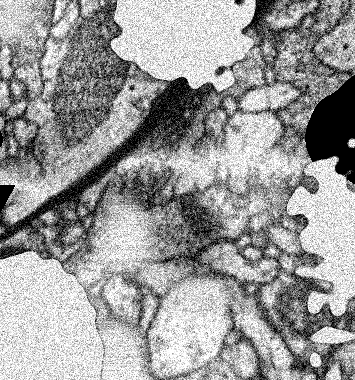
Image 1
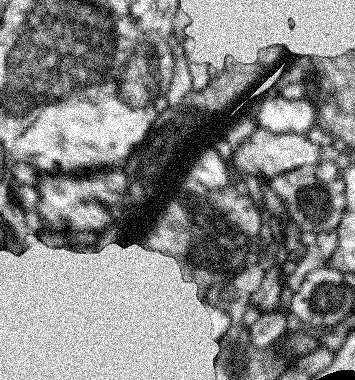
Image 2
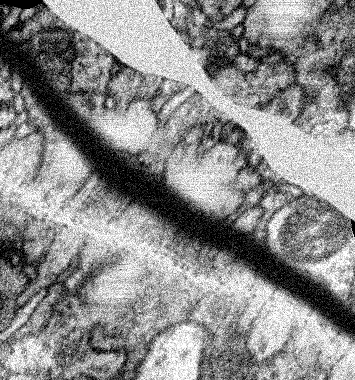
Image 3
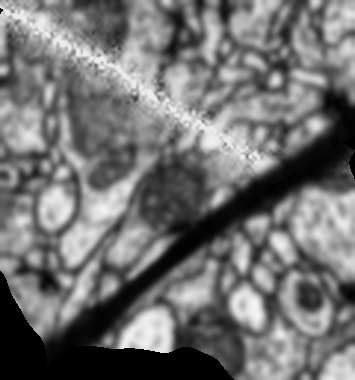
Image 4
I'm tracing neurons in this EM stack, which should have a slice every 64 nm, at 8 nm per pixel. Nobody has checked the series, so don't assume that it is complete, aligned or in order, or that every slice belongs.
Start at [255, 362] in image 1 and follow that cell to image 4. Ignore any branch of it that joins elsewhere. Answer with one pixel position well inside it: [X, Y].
[247, 306]

